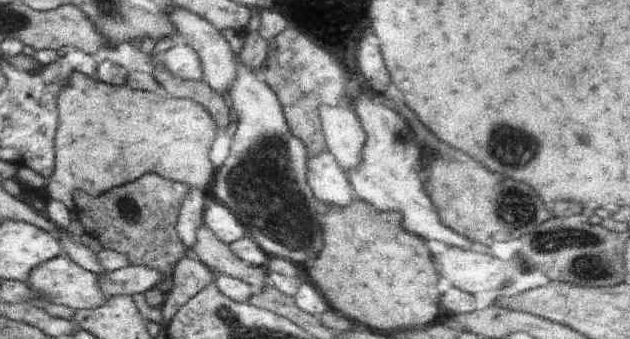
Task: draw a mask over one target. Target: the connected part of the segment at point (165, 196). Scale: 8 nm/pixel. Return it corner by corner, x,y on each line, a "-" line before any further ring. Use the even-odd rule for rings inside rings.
144,174
142,178
124,184
102,194
90,197
82,191
72,194
72,205
80,210
92,210
98,204
100,210
100,238
103,249
110,249
127,256
130,265
145,266
162,275
156,287
168,294
173,287
174,265
185,256
185,246
176,230
177,216
190,187
179,182
164,180
156,174

